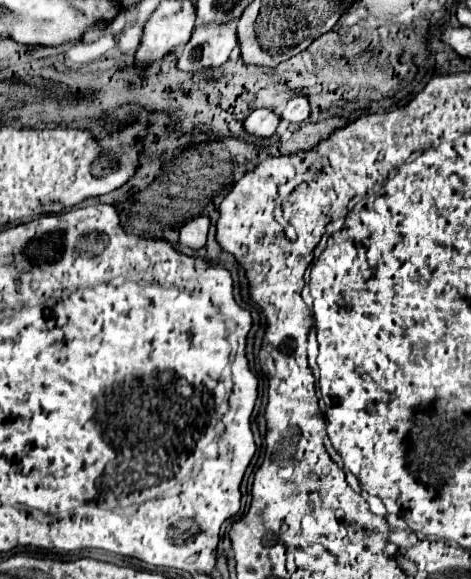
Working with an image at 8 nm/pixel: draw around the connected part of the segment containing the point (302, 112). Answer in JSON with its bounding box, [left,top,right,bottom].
[281,96,309,124]

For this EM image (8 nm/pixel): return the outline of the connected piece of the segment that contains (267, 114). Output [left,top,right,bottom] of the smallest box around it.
[245,108,279,140]

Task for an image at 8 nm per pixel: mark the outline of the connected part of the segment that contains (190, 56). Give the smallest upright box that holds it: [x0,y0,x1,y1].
[177,24,235,72]

